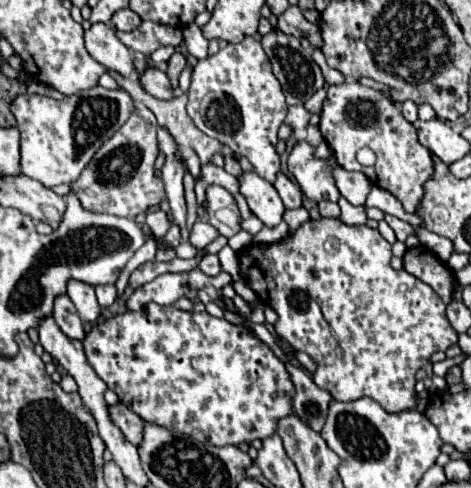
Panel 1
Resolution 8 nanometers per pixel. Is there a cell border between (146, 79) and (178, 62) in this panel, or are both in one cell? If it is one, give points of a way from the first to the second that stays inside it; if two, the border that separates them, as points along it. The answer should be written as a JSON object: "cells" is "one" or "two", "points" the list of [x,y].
{"cells":"two","points":[[165,69],[166,73],[168,74],[169,80],[171,81],[172,87],[174,88],[174,91],[177,94]]}

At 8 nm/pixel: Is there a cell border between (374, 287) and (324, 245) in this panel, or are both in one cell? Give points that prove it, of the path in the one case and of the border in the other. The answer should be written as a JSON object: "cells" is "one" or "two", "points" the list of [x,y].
{"cells":"one","points":[[372,293],[357,279]]}

